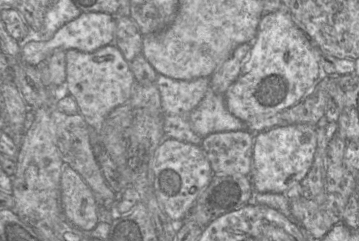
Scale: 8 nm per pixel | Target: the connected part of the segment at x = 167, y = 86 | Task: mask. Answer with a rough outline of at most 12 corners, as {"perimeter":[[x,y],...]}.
{"perimeter":[[157,74],[164,114],[188,116],[210,77],[186,81]]}

